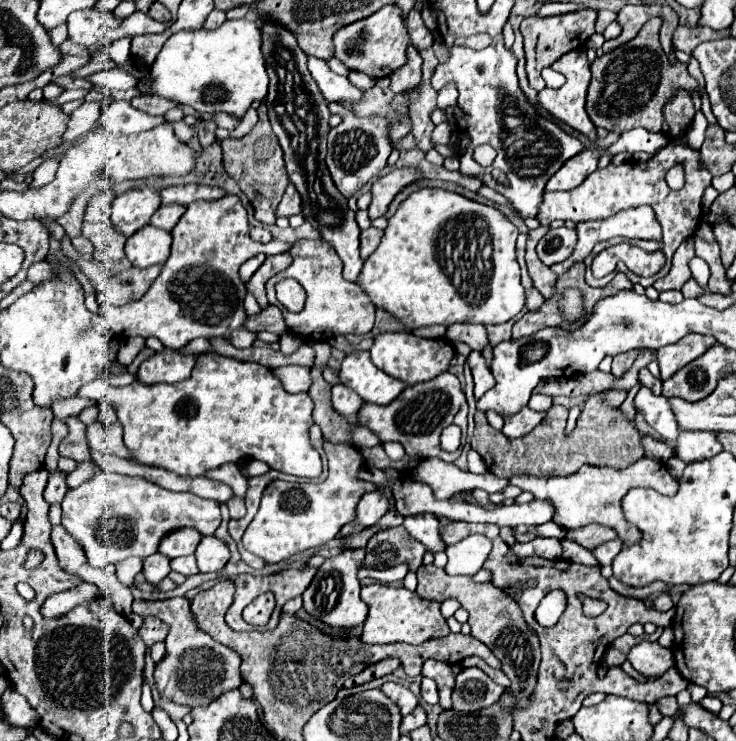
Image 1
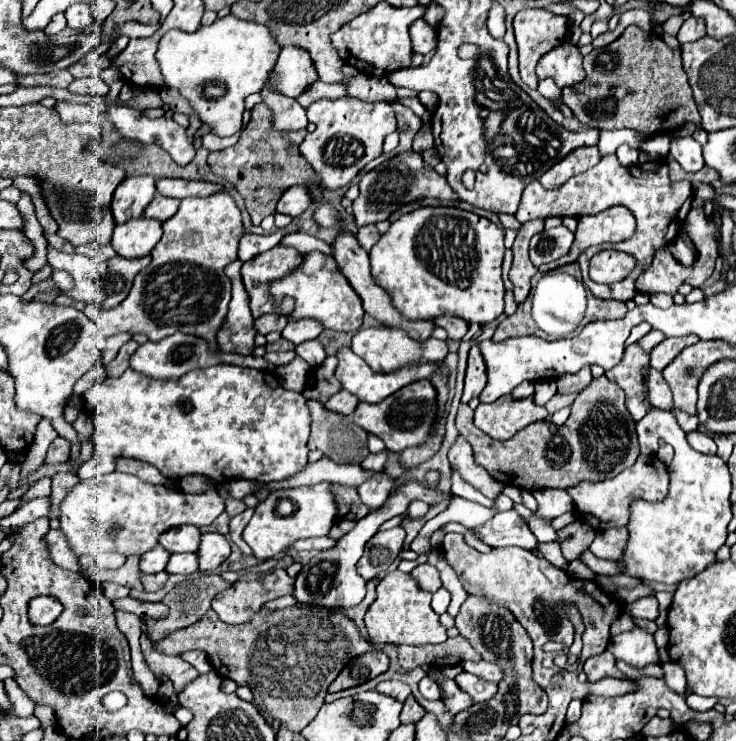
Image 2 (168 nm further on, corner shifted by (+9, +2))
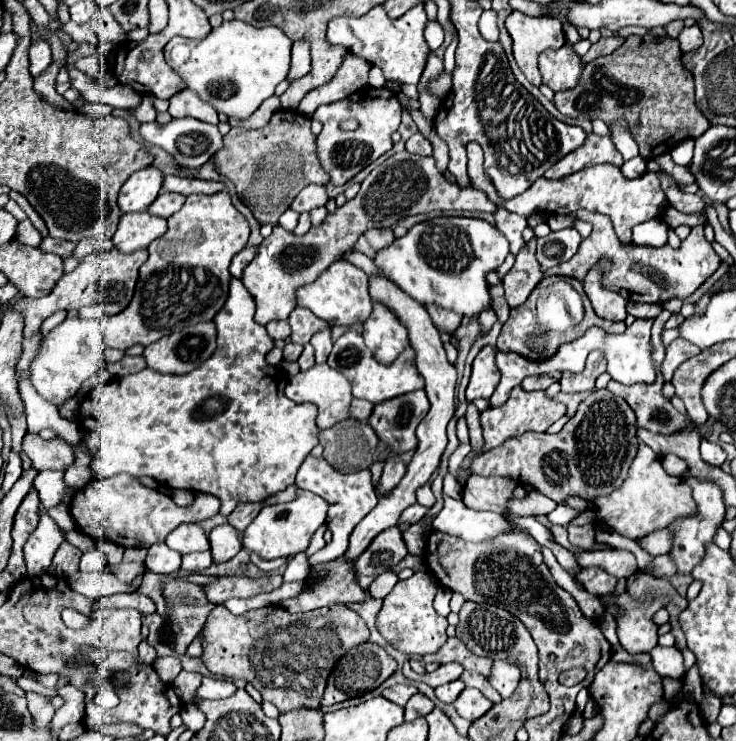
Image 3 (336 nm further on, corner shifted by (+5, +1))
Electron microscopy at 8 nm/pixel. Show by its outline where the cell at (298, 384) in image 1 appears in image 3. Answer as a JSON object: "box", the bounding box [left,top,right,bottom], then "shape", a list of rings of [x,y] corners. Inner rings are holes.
{"box":[299,343,315,371],"shape":[[[307,343],[305,345],[305,349],[303,349],[303,353],[301,353],[301,357],[299,357],[299,367],[301,367],[301,371],[307,371],[307,369],[311,369],[313,365],[315,365],[315,359],[313,359],[313,347]]]}

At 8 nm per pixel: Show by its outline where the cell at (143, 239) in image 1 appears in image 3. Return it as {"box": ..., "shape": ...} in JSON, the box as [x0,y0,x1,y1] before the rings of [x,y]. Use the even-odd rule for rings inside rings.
{"box":[113,213,167,253],"shape":[[[123,213],[119,227],[113,235],[113,245],[121,253],[133,253],[147,247],[153,239],[159,239],[167,231],[167,221],[163,217],[141,213]]]}

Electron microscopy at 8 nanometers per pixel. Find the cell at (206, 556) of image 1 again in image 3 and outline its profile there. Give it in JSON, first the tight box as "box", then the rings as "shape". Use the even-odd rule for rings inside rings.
{"box":[209,525,243,563],"shape":[[[219,525],[209,533],[209,541],[211,541],[211,553],[213,553],[213,561],[215,563],[225,563],[229,559],[233,559],[243,543],[241,543],[241,533],[227,525]]]}

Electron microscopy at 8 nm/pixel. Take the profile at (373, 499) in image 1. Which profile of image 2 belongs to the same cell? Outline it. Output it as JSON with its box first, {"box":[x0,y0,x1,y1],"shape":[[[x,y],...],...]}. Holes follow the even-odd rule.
{"box":[357,474,395,512],"shape":[[[377,474],[377,476],[369,478],[365,484],[361,484],[357,488],[357,492],[359,492],[361,502],[373,512],[373,510],[379,510],[385,504],[393,486],[395,484],[387,474]]]}

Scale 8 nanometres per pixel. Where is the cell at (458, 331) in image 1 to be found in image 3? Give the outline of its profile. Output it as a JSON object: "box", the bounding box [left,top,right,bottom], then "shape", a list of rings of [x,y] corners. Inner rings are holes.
{"box":[427,307,461,331],"shape":[[[427,307],[433,323],[443,329],[443,331],[457,331],[457,327],[461,325],[461,315],[455,315],[455,311],[443,311],[443,307]]]}

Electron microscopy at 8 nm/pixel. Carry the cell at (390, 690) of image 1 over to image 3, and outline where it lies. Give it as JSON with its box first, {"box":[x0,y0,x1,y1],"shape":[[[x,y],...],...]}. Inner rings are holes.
{"box":[383,683,417,707],"shape":[[[401,683],[401,685],[387,687],[387,689],[383,691],[383,697],[389,699],[389,701],[393,701],[393,703],[397,703],[397,705],[401,705],[401,707],[405,707],[407,701],[411,699],[411,695],[415,695],[415,693],[417,693],[417,687],[415,687],[415,685]]]}

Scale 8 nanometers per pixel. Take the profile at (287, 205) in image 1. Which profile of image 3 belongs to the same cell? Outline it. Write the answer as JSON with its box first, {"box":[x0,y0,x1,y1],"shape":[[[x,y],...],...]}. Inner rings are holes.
{"box":[291,185,327,213],"shape":[[[307,185],[293,201],[291,209],[295,209],[297,213],[303,213],[303,211],[311,211],[315,207],[323,207],[327,203],[327,191],[323,185]]]}

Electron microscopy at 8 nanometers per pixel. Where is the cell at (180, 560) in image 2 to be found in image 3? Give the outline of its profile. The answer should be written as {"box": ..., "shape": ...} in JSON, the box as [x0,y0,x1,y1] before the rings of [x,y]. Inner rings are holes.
{"box":[181,551,213,573],"shape":[[[205,551],[205,553],[189,553],[189,555],[183,555],[181,569],[189,571],[189,573],[197,573],[201,569],[207,569],[211,563],[213,563],[211,551]]]}

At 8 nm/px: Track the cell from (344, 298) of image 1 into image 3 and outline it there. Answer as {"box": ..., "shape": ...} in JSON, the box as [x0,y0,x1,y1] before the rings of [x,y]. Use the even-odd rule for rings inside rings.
{"box":[297,261,371,325],"shape":[[[337,261],[329,269],[325,269],[323,275],[311,285],[297,289],[297,305],[311,309],[319,319],[325,319],[331,325],[353,325],[357,321],[363,323],[363,319],[371,315],[367,275],[347,261]]]}

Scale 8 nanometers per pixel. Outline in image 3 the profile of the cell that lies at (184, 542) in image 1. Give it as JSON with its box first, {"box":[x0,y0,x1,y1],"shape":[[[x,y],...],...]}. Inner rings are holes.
{"box":[165,523,209,553],"shape":[[[183,523],[167,535],[165,541],[171,549],[179,553],[193,553],[193,551],[207,551],[209,539],[207,533],[197,523]]]}

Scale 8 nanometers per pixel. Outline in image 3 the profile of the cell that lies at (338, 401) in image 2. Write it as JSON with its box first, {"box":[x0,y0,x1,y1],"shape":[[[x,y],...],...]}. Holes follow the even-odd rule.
{"box":[351,399,375,421],"shape":[[[353,399],[353,403],[351,403],[351,417],[357,419],[357,421],[367,421],[371,411],[373,411],[373,407],[375,405],[365,401],[365,399]]]}

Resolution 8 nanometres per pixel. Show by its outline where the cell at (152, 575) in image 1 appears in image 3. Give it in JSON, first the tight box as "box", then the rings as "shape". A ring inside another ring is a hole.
{"box":[145,543,181,573],"shape":[[[157,543],[149,547],[147,559],[145,559],[145,567],[151,569],[153,573],[175,573],[181,567],[181,553],[169,549],[165,543]]]}

